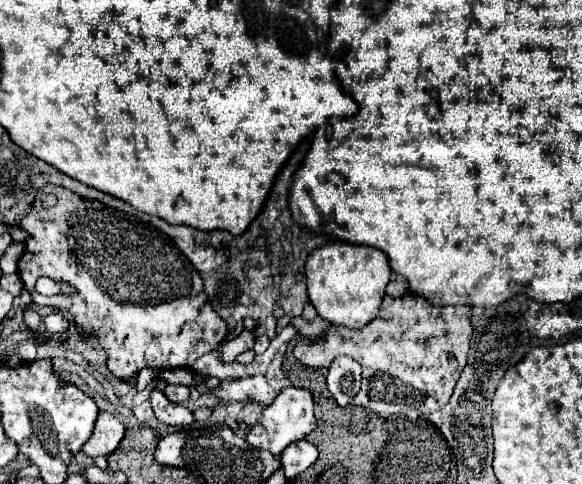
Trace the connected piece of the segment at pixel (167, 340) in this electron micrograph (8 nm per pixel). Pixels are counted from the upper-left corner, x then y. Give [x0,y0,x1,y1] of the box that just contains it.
[18,184,228,380]

